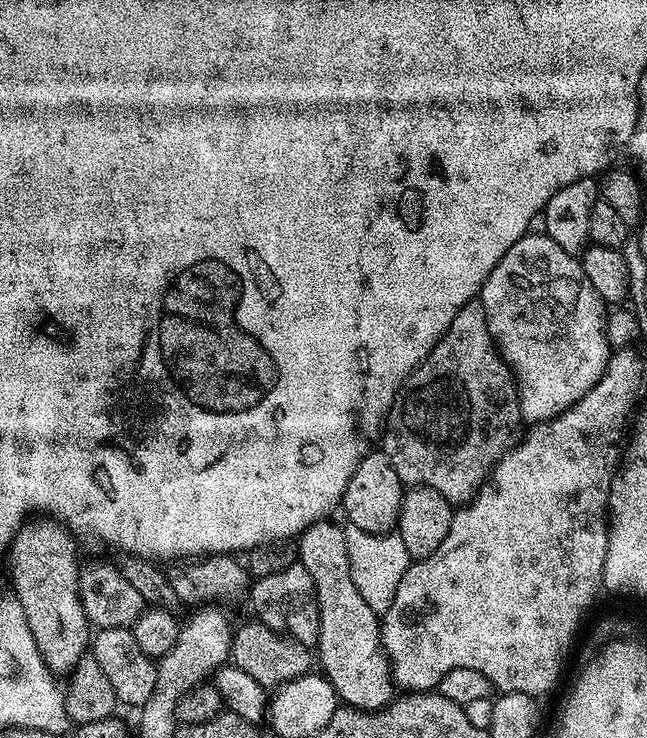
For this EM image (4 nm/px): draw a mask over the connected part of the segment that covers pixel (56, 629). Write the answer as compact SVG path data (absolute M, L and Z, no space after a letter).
M40 518L37 521L37 524L25 523L12 540L10 557L12 556L12 588L16 591L13 592L14 598L22 606L22 614L30 626L30 634L34 634L42 662L53 674L68 674L90 648L90 625L80 601L82 564L76 561L77 541L67 528L51 518Z

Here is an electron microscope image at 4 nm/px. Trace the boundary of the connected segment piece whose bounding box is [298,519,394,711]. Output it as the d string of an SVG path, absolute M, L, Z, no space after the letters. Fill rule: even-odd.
M331 519L319 520L316 524L312 524L304 532L301 532L298 537L298 562L302 566L306 566L306 570L310 570L310 578L314 578L314 590L318 594L318 610L320 611L320 633L316 639L314 648L318 653L318 664L322 669L323 675L334 686L337 697L349 708L361 708L364 711L375 711L378 708L384 708L391 704L394 699L394 692L388 689L390 685L390 665L387 656L384 654L384 649L380 647L380 622L381 617L374 610L370 610L370 606L366 606L366 601L363 600L362 594L358 594L358 586L354 586L354 580L350 578L350 568L348 555L346 554L346 538L344 537L344 528L341 525L332 524Z

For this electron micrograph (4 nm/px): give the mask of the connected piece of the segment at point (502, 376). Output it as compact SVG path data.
M479 299L466 302L466 306L456 311L446 334L442 334L434 350L408 376L402 394L388 411L382 432L382 450L390 458L390 466L398 470L400 481L406 486L438 490L454 506L473 500L497 462L516 447L522 436L516 377L492 340L486 310Z

